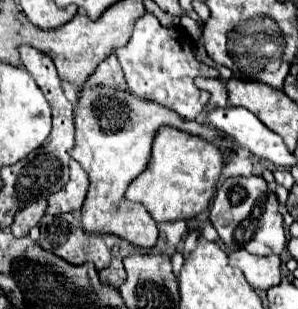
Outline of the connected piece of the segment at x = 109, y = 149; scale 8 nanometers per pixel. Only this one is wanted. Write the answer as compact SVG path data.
M85 88L81 90L79 96L79 106L75 112L75 148L71 150L73 160L77 160L81 164L81 168L87 172L89 176L89 192L85 198L85 204L81 208L81 230L89 232L89 234L115 234L123 240L127 240L129 244L137 246L137 248L153 248L157 244L157 222L151 218L151 214L145 210L145 206L137 204L137 202L129 202L125 200L125 190L127 186L135 180L137 174L141 174L149 162L149 152L151 152L151 144L155 138L155 132L159 126L169 124L175 126L179 130L185 130L189 134L201 136L205 140L219 140L219 130L201 122L187 122L181 120L177 116L177 112L161 106L161 104L153 104L153 102L145 102L137 96L133 96L127 90L119 90L119 88Z

